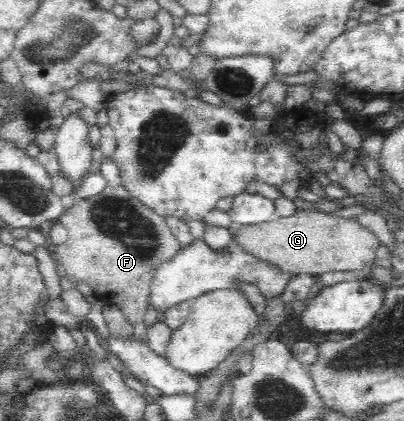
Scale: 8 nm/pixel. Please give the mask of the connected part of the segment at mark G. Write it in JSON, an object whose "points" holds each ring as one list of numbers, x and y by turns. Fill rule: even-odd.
{"points":[[298,210,294,215,278,217,262,226,239,226,230,222,228,231,238,241,240,249,297,275,319,276,327,271,349,274,371,265,381,246,378,236,360,224,357,217,345,218,318,210]]}

